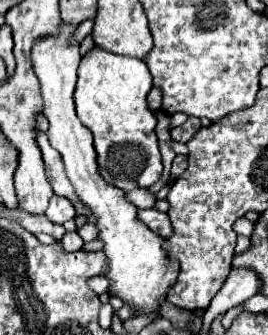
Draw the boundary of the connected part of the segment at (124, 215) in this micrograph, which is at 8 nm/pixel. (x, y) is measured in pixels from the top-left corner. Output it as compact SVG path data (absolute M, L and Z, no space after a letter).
M61 23L57 37L43 37L33 47L33 69L41 83L43 113L49 119L49 143L61 153L67 177L75 187L81 203L87 205L97 217L99 239L105 243L103 251L109 261L107 279L111 281L111 293L123 299L127 305L139 307L139 313L151 313L159 309L159 299L167 297L169 287L179 275L179 263L169 261L163 251L163 237L149 231L137 219L137 207L125 199L121 189L107 185L97 169L97 153L93 149L93 137L87 127L81 125L75 113L73 91L77 83L77 65L81 61L79 45L69 45L69 37L75 27Z

